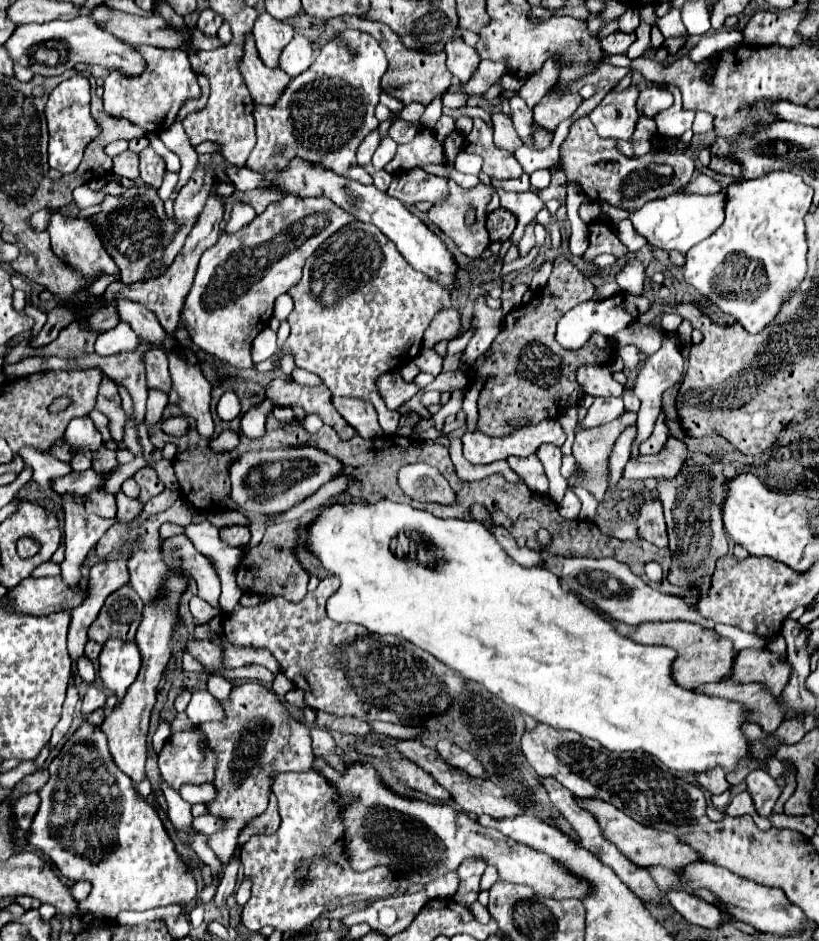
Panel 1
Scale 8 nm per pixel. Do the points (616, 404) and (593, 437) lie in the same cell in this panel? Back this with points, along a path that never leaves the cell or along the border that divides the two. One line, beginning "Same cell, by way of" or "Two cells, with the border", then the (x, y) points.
Two cells, with the border (578, 428), (588, 429), (603, 426), (622, 416), (625, 411)

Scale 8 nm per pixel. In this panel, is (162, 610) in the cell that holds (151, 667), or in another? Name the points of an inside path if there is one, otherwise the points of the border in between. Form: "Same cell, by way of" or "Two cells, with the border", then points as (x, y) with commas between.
Same cell, by way of (158, 639)

